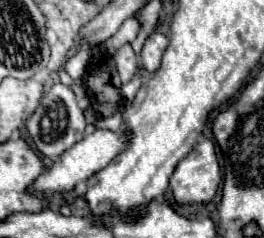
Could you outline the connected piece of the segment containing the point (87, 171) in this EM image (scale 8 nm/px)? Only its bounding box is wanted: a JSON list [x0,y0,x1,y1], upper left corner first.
[32,129,130,195]

